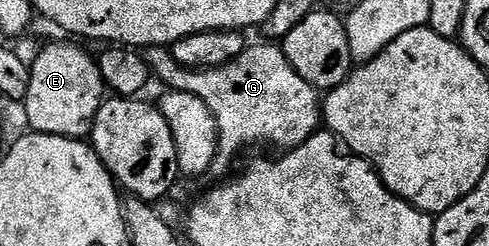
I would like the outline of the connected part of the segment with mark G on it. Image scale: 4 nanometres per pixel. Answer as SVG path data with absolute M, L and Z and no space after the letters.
M263 43L267 45L249 45L247 49L233 59L232 63L223 64L219 68L194 70L187 69L177 63L172 57L171 51L166 46L144 46L142 55L146 65L151 69L152 76L161 81L172 92L197 95L207 107L214 113L215 122L218 125L218 151L215 152L214 161L207 169L205 176L188 177L181 175L174 181L168 193L168 200L184 207L193 205L199 196L206 192L209 183L218 184L226 180L232 174L233 157L239 154L245 147L251 145L271 145L279 147L281 151L290 151L299 148L308 139L318 132L322 120L322 104L318 90L302 79L289 63L282 48L275 43Z

